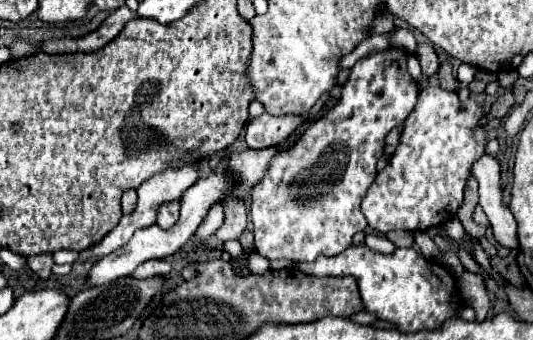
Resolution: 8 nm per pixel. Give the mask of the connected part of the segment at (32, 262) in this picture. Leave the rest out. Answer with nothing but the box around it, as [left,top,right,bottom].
[27,255,53,281]

